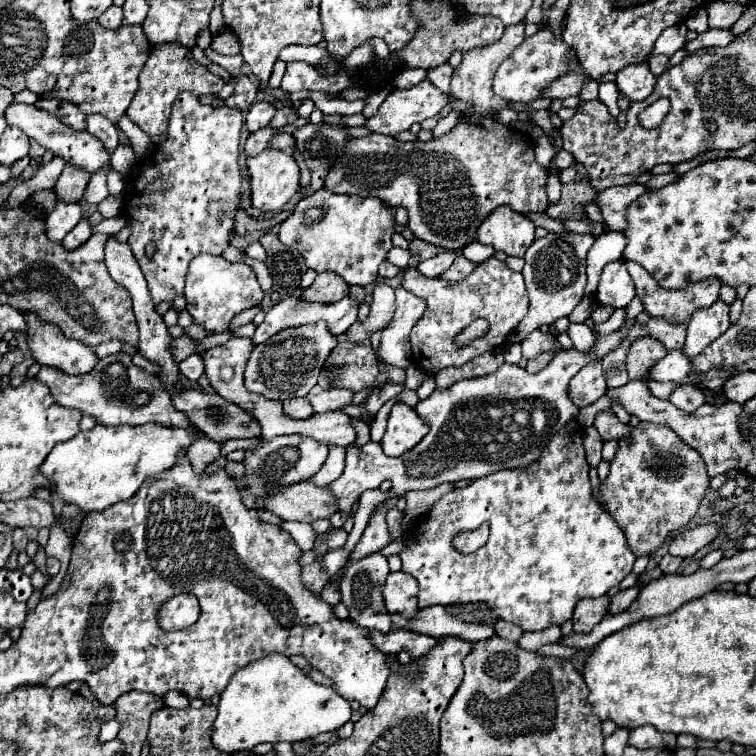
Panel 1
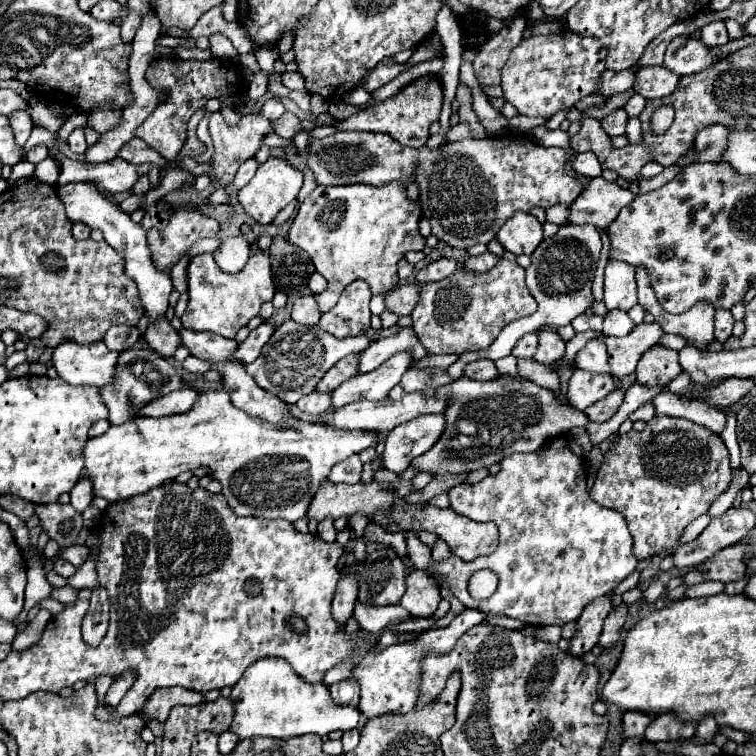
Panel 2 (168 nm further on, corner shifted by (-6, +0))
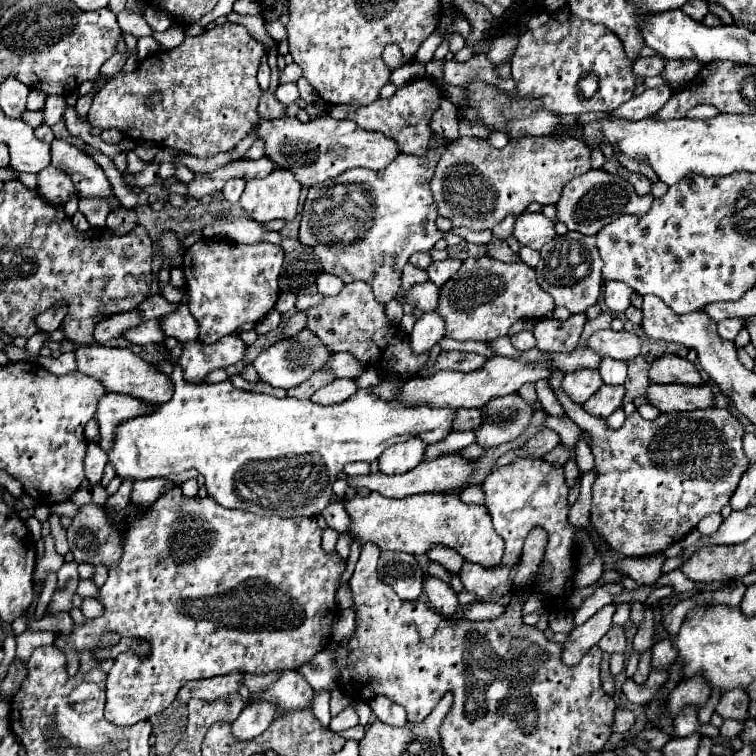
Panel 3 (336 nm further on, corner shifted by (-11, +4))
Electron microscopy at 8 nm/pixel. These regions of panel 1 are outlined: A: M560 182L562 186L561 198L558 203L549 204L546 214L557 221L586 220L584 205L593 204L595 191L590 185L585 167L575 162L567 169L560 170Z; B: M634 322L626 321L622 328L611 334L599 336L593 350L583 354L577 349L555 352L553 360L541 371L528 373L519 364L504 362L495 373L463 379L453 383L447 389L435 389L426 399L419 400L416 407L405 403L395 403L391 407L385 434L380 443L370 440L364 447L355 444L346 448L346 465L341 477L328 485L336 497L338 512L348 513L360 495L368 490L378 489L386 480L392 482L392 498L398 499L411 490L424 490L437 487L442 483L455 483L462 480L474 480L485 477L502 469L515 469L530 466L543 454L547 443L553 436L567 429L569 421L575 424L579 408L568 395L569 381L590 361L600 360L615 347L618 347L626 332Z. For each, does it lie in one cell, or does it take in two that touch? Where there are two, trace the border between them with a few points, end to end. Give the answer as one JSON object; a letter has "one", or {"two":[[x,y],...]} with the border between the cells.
{"A":"one","B":{"two":[[414,407],[429,426],[416,445],[398,456],[389,456],[380,443]]}}

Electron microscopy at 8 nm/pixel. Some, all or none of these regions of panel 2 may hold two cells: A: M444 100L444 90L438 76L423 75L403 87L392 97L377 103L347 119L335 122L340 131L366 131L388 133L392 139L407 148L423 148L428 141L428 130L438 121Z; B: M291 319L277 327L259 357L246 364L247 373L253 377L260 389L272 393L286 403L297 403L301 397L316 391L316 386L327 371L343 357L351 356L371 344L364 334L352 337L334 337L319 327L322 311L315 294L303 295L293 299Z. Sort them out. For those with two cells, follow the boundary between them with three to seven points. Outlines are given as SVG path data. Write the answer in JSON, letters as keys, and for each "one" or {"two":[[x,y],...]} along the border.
{"A":"one","B":{"two":[[291,320],[301,324],[318,324]]}}

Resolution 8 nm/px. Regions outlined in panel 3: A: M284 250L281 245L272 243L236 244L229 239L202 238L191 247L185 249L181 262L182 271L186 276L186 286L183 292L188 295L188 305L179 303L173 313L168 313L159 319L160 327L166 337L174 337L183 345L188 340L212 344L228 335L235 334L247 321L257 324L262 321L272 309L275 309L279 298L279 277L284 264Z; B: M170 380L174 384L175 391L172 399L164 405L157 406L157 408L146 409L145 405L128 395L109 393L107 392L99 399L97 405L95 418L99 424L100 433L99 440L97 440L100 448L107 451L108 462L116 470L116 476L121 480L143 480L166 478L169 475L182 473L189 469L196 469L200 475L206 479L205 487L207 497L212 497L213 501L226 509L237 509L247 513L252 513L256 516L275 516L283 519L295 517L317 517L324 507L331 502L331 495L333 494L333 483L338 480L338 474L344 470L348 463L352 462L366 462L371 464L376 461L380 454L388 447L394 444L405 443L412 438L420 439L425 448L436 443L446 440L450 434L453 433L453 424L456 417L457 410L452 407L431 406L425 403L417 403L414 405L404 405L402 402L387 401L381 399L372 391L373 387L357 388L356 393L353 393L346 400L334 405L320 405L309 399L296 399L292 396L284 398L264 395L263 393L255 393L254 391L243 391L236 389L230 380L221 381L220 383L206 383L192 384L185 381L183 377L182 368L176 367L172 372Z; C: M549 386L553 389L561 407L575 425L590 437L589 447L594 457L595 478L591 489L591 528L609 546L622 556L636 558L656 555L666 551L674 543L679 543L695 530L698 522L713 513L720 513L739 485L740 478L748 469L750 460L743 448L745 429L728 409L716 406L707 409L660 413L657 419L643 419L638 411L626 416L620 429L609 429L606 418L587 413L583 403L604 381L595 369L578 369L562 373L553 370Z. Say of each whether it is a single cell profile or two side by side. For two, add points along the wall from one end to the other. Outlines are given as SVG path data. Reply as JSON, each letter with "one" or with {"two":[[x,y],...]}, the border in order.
{"A":{"two":[[188,305],[189,312],[198,325],[197,340]]},"B":{"two":[[155,409],[123,420],[114,430],[113,439],[107,452]]},"C":{"two":[[564,374],[560,380],[560,387],[572,401],[581,406]]}}

